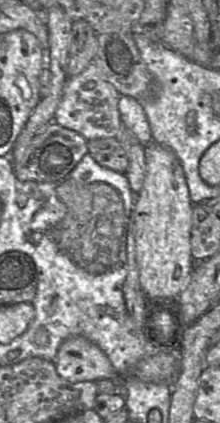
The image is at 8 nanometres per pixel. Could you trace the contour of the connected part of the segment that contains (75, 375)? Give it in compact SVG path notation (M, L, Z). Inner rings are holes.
M81 336L66 339L60 345L54 363L58 375L72 383L118 382L118 374L106 354L95 343Z

